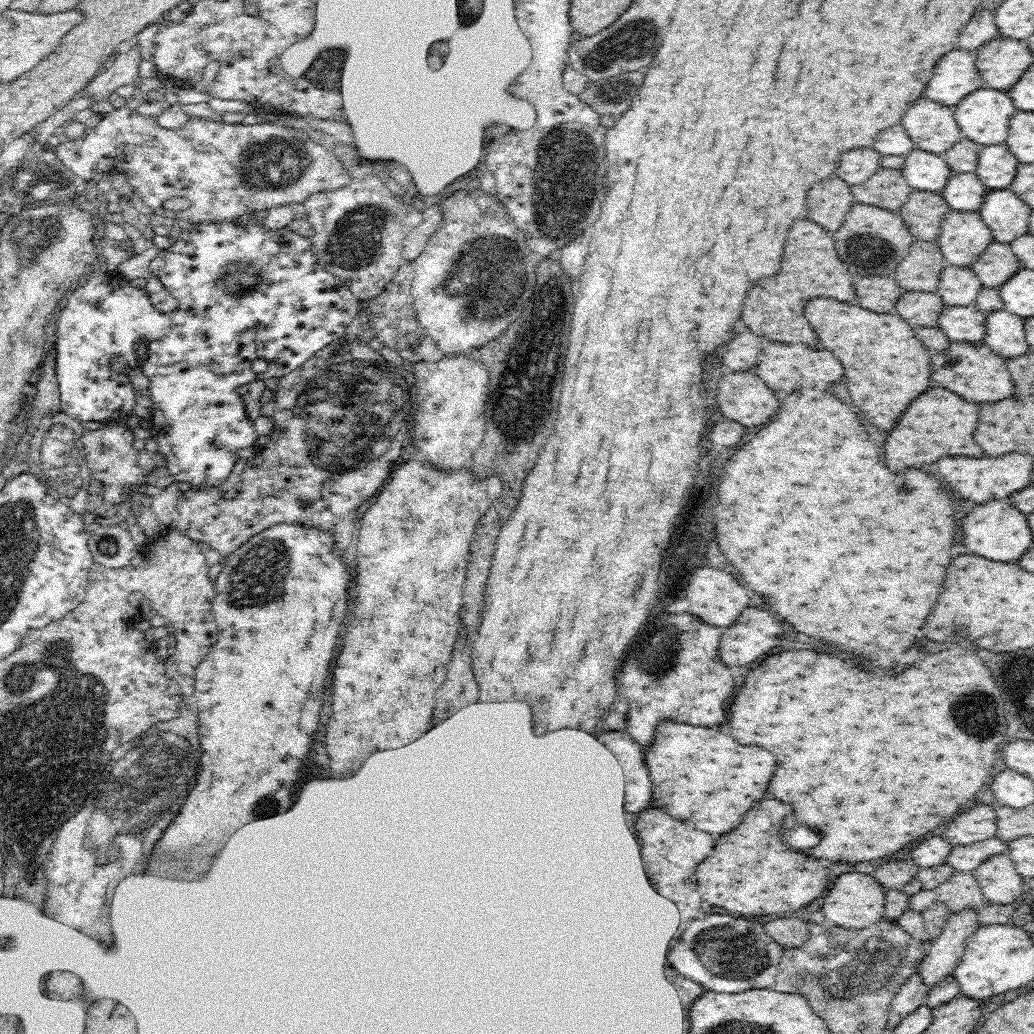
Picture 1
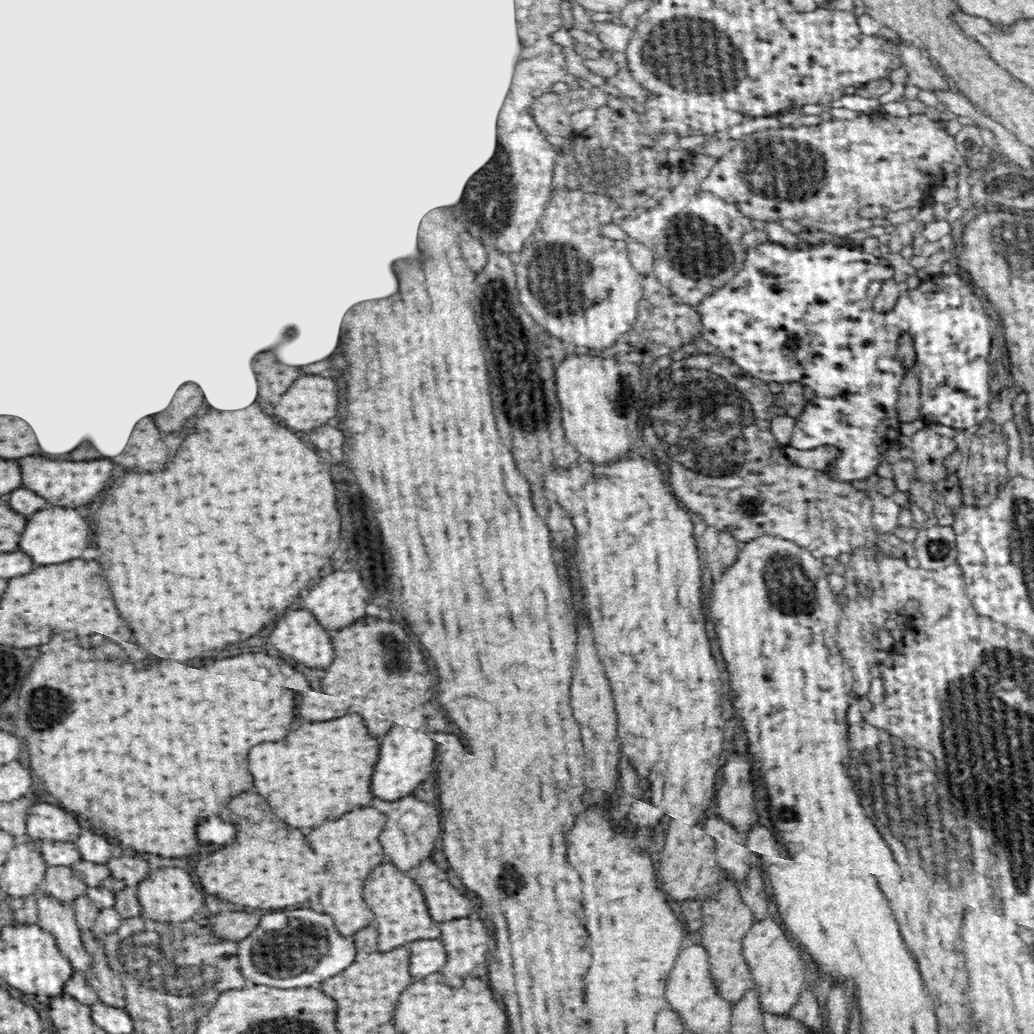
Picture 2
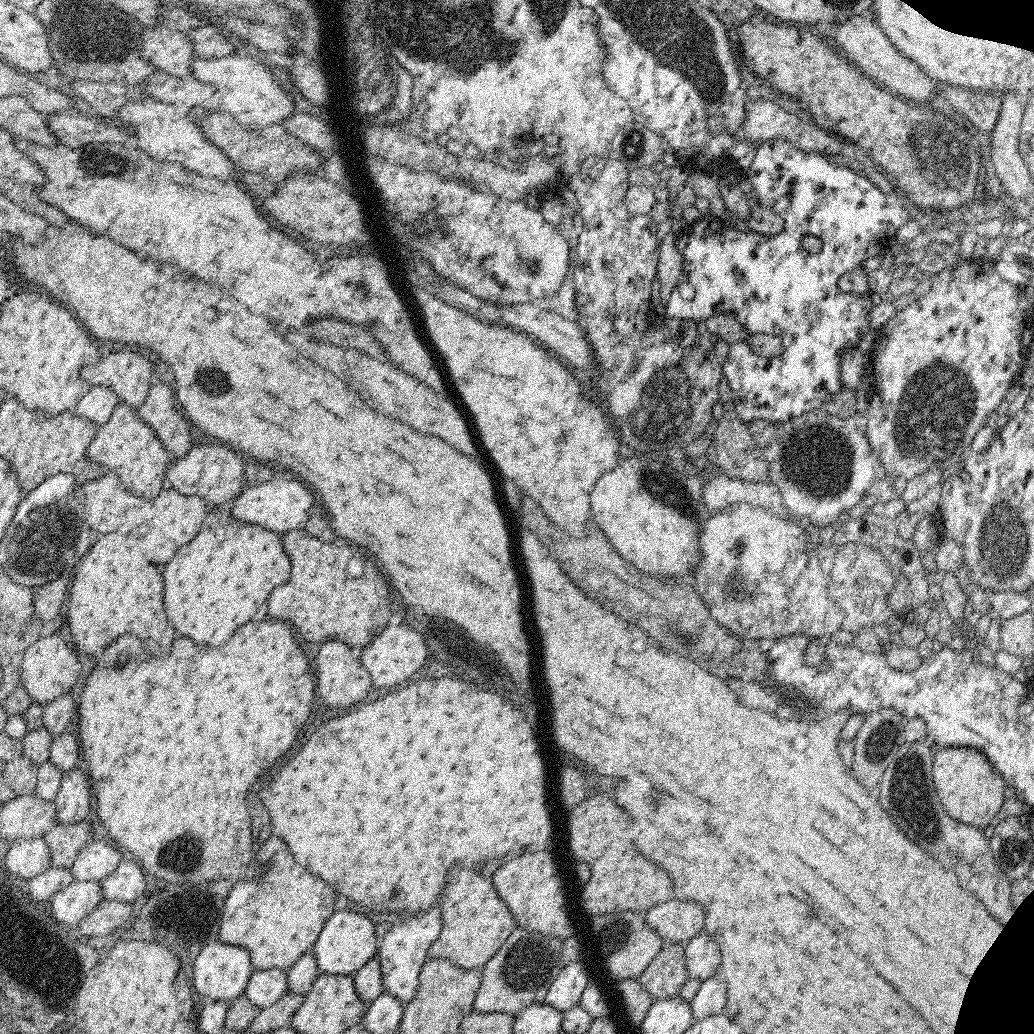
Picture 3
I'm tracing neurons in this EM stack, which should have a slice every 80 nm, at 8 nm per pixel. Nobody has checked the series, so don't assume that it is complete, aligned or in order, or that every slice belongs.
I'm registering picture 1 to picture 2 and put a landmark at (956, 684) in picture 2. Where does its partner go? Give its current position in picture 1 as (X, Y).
(93, 679)

